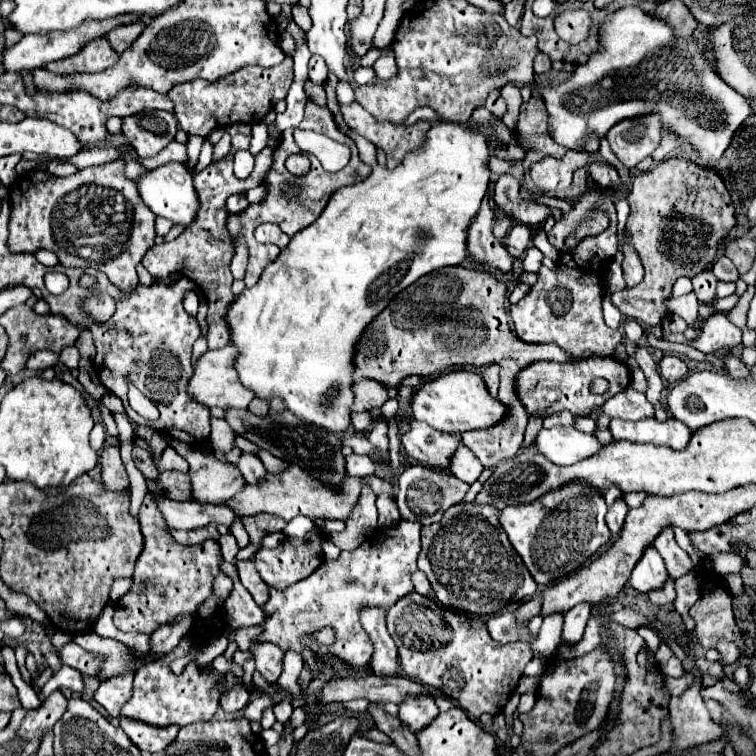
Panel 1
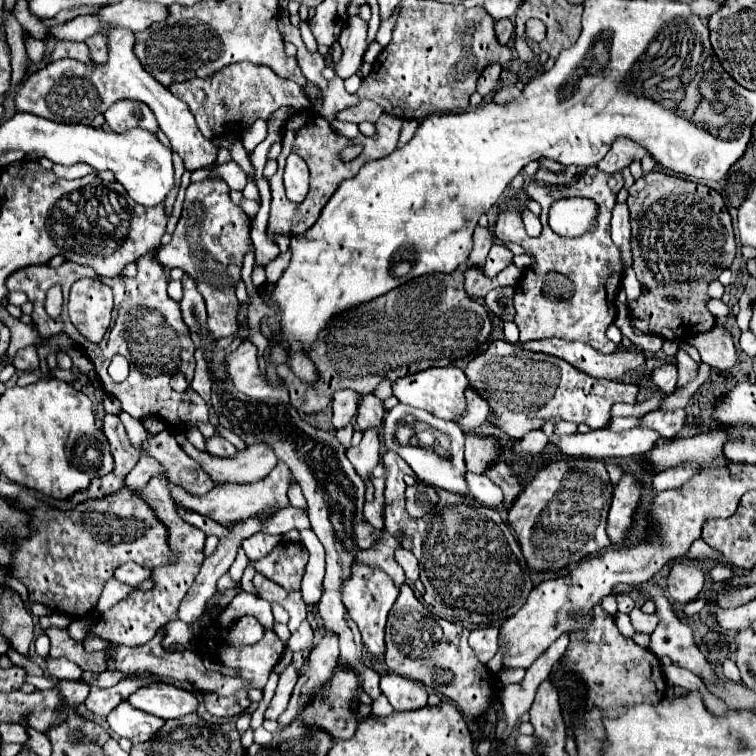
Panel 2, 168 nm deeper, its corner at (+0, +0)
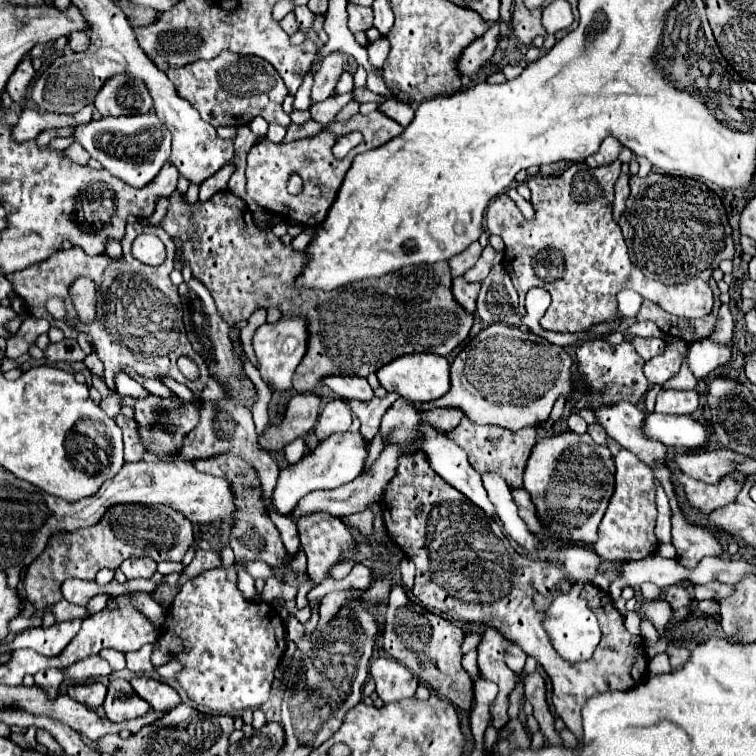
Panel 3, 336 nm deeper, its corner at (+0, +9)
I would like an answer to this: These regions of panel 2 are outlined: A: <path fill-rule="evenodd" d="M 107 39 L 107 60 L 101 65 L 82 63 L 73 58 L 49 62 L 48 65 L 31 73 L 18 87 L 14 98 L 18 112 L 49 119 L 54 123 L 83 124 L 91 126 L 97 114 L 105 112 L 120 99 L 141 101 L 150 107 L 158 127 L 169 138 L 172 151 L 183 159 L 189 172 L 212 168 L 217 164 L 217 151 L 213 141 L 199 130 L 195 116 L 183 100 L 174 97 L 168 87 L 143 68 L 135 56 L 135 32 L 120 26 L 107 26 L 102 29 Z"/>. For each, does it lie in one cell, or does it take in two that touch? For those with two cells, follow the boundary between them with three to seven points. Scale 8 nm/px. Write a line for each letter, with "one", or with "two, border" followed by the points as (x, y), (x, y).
A: one

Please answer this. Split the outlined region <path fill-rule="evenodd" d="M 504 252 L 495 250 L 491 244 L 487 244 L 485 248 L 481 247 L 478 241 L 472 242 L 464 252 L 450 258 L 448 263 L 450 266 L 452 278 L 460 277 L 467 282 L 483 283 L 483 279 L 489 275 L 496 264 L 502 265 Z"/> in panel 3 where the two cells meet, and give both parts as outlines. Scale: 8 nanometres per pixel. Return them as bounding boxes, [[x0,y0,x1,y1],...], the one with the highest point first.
[[448,241,483,278],[463,244,504,283]]

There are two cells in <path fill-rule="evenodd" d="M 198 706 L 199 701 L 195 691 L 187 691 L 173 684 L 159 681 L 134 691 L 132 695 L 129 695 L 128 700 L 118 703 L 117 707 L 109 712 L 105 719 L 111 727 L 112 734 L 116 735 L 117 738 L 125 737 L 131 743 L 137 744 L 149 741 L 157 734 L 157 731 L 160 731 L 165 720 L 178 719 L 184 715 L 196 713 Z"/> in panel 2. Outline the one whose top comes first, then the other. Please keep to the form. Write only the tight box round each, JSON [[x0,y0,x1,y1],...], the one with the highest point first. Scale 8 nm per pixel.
[[128,681,199,720],[105,700,165,744]]

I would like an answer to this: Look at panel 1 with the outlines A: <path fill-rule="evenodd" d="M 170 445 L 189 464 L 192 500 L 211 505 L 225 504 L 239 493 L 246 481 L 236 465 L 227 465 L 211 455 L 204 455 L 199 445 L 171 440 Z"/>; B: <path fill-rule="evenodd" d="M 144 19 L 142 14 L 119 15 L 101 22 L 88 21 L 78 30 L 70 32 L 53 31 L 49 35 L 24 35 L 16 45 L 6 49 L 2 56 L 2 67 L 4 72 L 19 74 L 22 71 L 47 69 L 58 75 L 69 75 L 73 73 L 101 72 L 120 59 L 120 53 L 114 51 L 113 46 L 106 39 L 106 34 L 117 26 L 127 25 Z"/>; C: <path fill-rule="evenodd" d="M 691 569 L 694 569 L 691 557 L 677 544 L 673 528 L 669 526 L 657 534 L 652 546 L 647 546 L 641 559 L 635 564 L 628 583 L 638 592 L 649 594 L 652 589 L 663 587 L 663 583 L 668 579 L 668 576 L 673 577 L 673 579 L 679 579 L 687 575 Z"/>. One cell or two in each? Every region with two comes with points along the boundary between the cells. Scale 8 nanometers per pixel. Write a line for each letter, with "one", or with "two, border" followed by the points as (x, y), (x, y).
A: one
B: two, border (105, 36), (94, 38), (74, 55), (49, 61), (44, 67)
C: two, border (652, 546), (662, 558), (668, 575)

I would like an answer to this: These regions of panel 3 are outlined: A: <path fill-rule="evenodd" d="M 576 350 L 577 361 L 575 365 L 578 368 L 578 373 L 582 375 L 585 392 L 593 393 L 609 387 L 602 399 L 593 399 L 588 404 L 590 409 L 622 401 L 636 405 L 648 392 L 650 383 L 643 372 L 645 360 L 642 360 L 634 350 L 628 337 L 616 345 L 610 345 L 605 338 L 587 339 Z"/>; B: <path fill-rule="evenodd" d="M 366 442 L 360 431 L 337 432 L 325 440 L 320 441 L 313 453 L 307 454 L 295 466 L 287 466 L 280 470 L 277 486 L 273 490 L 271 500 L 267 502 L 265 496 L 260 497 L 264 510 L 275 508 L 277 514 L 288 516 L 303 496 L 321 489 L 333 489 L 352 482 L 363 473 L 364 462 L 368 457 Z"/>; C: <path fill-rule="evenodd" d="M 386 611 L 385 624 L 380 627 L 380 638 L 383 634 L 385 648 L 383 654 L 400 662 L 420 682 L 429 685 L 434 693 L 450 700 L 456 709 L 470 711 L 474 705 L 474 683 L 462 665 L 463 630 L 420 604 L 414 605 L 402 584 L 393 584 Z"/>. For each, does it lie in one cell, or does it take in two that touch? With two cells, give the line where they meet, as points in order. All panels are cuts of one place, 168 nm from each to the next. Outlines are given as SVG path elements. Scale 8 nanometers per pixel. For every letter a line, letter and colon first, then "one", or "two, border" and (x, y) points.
A: one
B: one
C: one

